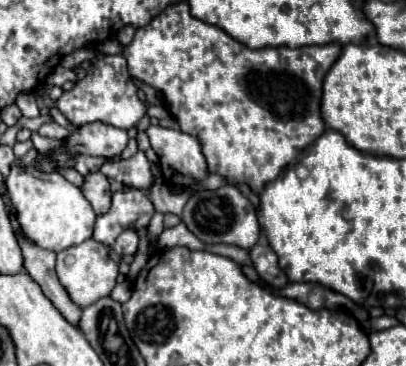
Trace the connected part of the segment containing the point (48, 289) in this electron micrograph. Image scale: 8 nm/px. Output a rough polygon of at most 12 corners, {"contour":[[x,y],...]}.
{"contour":[[23,233],[25,271],[45,297],[79,329],[83,309],[69,299],[55,275],[55,253]]}

